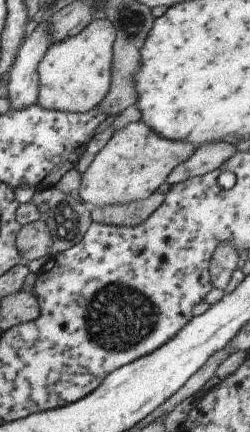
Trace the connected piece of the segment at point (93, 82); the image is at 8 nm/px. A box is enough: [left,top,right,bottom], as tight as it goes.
[35,18,114,114]

